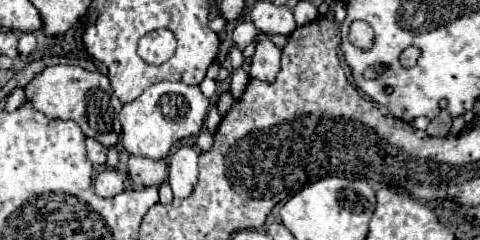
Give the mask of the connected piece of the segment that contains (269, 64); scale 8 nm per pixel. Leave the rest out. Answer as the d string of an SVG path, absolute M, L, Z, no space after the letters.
M258 33L254 43L256 43L256 51L252 55L250 77L258 77L260 81L274 81L280 69L280 51L282 49L276 47L266 33Z

